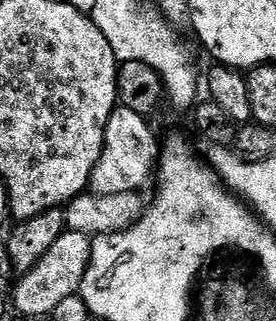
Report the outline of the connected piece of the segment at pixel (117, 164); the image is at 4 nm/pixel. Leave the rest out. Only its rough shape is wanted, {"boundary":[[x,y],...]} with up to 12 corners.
{"boundary":[[120,105],[89,178],[94,196],[131,195],[154,178],[146,116]]}

